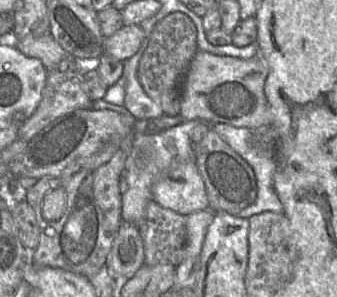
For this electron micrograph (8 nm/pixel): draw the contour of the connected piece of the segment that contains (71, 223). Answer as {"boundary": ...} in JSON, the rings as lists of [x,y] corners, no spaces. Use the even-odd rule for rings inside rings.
{"boundary":[[[127,136],[120,142],[111,142],[108,141],[104,143],[97,151],[94,153],[88,160],[86,160],[82,166],[71,175],[71,177],[65,181],[61,182],[58,178],[56,177],[43,177],[38,179],[33,186],[27,189],[26,195],[25,195],[25,201],[30,205],[30,207],[33,209],[35,218],[39,227],[39,243],[37,247],[33,250],[30,251],[30,260],[32,263],[34,263],[36,266],[39,267],[52,267],[52,268],[60,268],[63,270],[67,270],[79,275],[82,275],[86,278],[92,277],[96,272],[98,272],[102,267],[106,267],[106,260],[108,257],[108,254],[111,250],[113,240],[117,234],[117,231],[119,229],[119,226],[122,222],[121,219],[121,206],[122,206],[122,201],[121,201],[121,194],[118,189],[118,180],[119,176],[122,173],[122,171],[126,167],[126,159],[132,149],[132,136]],[[61,186],[65,190],[65,209],[62,213],[62,215],[59,217],[59,219],[54,220],[54,221],[46,221],[43,219],[41,215],[41,205],[43,201],[43,197],[46,192],[48,192],[51,189],[57,188]]]}

